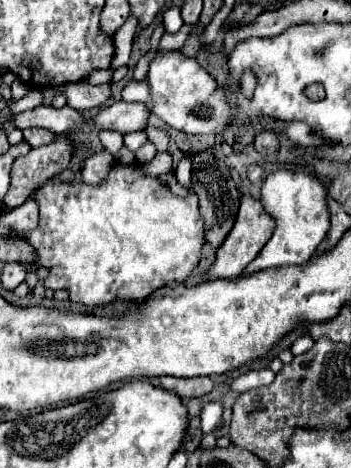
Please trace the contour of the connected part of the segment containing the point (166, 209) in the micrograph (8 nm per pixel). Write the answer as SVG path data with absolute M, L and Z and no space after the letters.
M113 165L107 181L97 187L47 181L33 193L33 199L39 203L41 221L25 239L35 247L39 263L51 269L45 287L53 291L69 289L71 301L91 307L113 299L143 301L163 285L183 283L201 259L203 219L199 215L197 195L189 193L185 199L175 197L171 191L163 189L163 183L157 177L145 177L135 165Z

